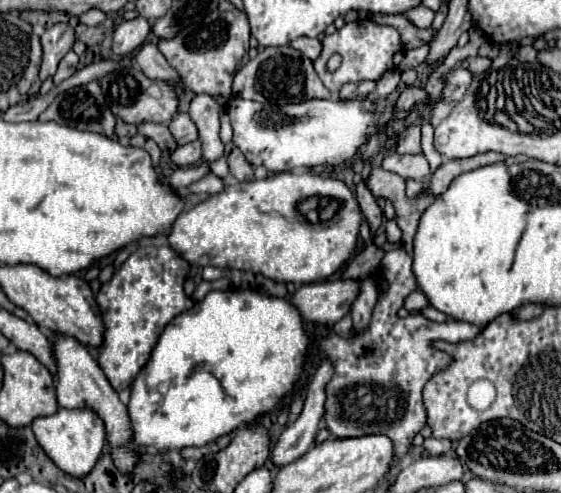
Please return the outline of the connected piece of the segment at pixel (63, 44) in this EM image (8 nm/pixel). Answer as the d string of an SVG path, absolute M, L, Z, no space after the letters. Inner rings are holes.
M57 23L41 35L41 45L43 45L43 63L39 71L41 81L55 75L59 61L71 51L73 43L75 43L75 33L73 27L69 27L67 23Z

